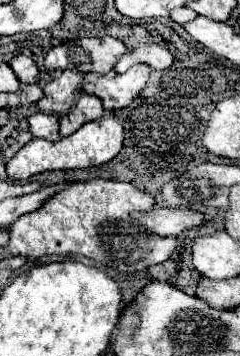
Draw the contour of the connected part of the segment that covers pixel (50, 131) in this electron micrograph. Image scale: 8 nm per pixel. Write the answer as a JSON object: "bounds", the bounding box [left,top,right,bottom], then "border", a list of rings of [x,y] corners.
{"bounds":[28,113,58,141],"border":[[[34,113],[28,117],[30,123],[30,133],[34,137],[42,137],[48,141],[58,141],[58,119],[50,113]]]}

